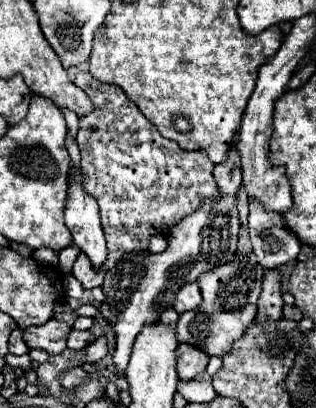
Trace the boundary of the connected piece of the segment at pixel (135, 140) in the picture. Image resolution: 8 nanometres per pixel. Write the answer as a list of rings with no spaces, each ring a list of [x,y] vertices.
[[[79,72],[75,78],[75,86],[79,86],[93,102],[95,110],[89,116],[79,120],[77,146],[81,150],[81,172],[85,178],[85,188],[95,196],[101,214],[101,228],[107,238],[109,248],[109,264],[117,262],[129,252],[143,250],[147,252],[147,244],[151,236],[165,234],[173,224],[189,216],[195,208],[199,208],[203,196],[215,198],[217,186],[213,182],[213,162],[201,150],[187,152],[181,150],[175,140],[167,140],[159,134],[159,130],[141,114],[135,102],[127,98],[127,94],[115,84],[103,84],[95,80],[89,72]]]

